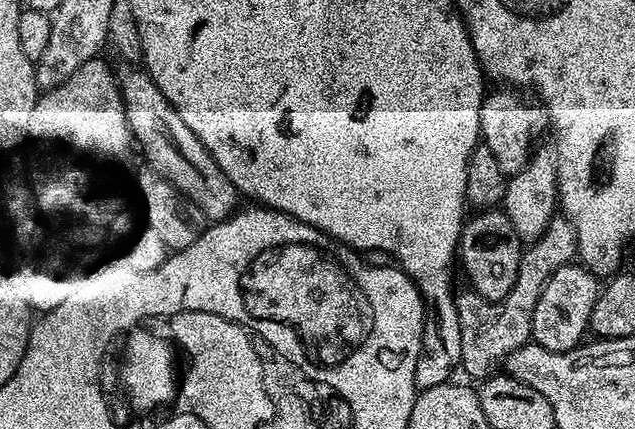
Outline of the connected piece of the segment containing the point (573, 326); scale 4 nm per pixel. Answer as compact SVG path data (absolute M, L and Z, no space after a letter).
M570 264L559 268L551 280L547 280L547 288L543 288L543 296L539 296L539 304L535 304L533 317L532 341L551 352L567 352L582 345L589 330L591 312L597 303L599 293L598 279L590 270L580 264Z

